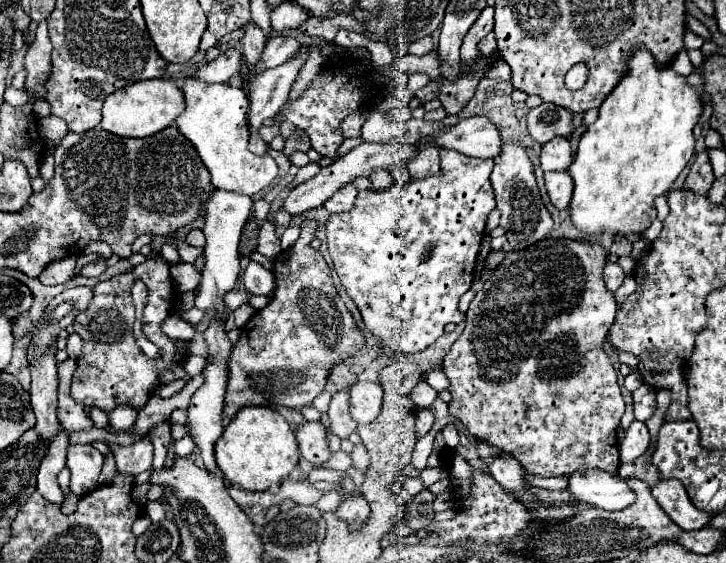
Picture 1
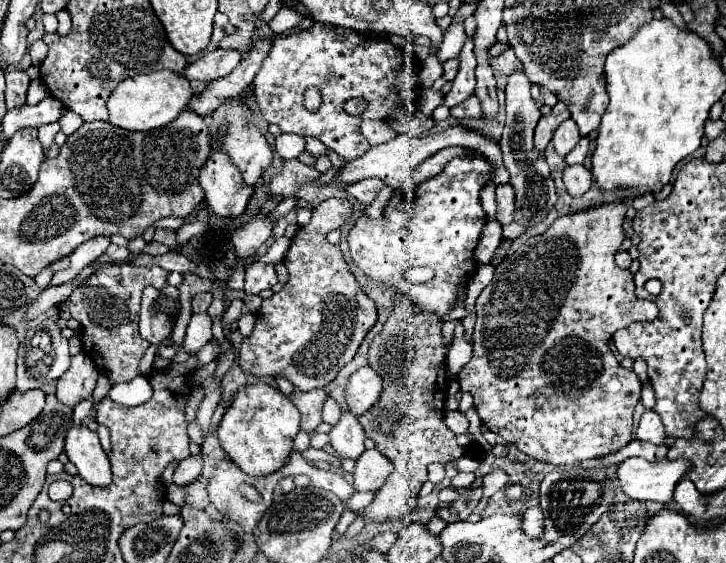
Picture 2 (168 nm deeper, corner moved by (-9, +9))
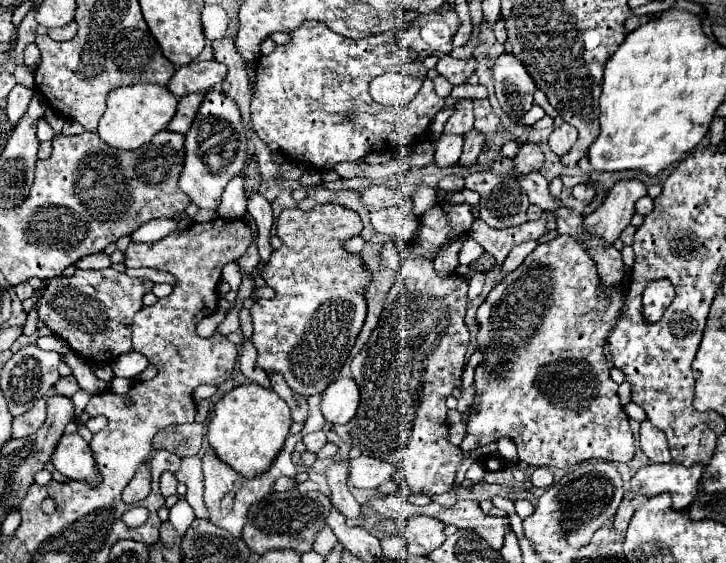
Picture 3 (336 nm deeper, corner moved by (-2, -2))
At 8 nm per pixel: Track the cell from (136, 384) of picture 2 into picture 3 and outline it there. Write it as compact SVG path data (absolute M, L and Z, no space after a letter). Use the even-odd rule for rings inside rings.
M113 378L113 382L111 382L111 390L113 390L117 396L121 396L125 404L131 404L131 402L133 402L131 396L129 396L131 386L133 386L133 380L127 380L127 378Z

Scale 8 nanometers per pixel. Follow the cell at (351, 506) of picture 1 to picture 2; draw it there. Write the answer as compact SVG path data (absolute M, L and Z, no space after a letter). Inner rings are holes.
M366 449L354 469L354 489L356 491L378 491L386 477L392 473L394 465L378 449Z

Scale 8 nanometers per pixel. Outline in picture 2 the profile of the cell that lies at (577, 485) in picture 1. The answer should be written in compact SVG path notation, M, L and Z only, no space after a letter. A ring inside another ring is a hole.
M632 457L620 463L618 479L622 491L638 501L670 503L674 489L682 477L692 469L688 459L660 459L646 461L642 457Z

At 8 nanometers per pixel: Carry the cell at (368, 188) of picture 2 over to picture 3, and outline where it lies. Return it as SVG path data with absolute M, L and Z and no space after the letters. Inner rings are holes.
M369 186L361 192L361 202L369 212L373 212L373 210L401 204L401 194L387 186Z

